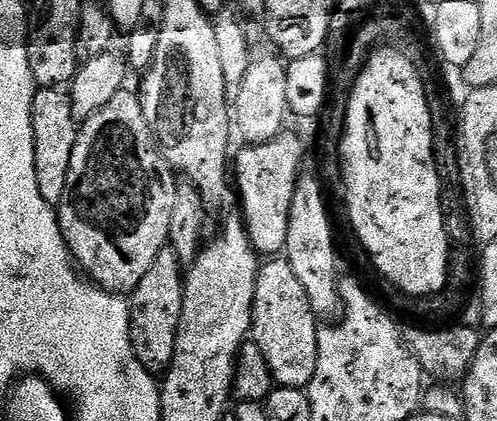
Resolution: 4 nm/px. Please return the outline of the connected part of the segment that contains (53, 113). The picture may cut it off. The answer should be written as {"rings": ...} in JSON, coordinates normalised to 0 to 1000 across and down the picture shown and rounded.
{"rings":[[[85,204],[68,221],[68,382],[80,432],[80,461],[103,480],[131,468],[137,394],[145,356],[157,335],[161,290],[149,276],[149,252],[139,216],[123,219],[117,204]]]}

